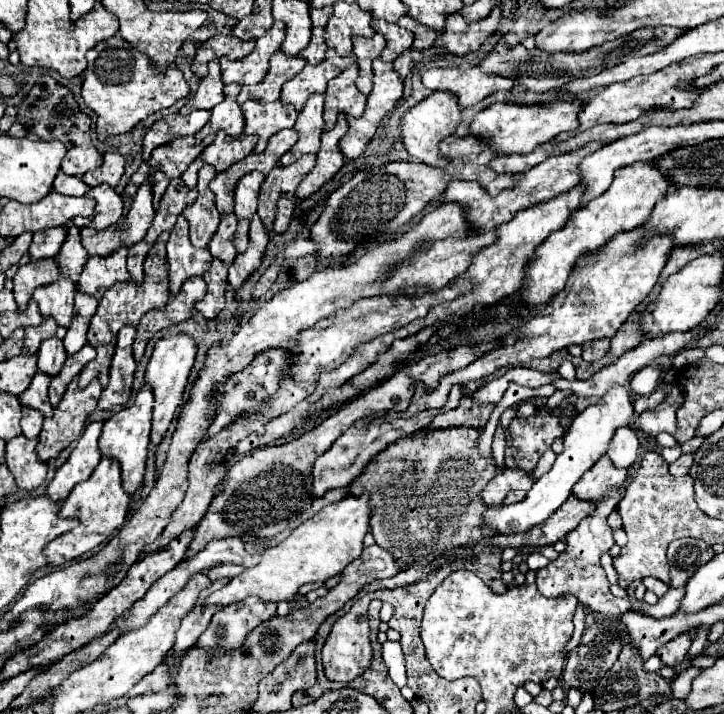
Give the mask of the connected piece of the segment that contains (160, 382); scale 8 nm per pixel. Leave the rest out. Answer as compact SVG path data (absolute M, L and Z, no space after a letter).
M186 334L160 340L152 352L152 358L150 358L148 370L146 370L146 382L150 384L152 394L154 394L152 432L150 432L152 448L156 448L162 442L162 438L164 438L164 434L166 434L166 430L174 418L174 412L182 402L182 394L184 394L184 388L188 382L188 374L190 374L190 368L194 364L194 356L196 356L196 344Z

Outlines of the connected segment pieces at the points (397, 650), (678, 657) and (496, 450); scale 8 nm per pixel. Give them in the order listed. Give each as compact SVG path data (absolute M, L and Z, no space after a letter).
M386 642L382 646L382 656L384 662L388 666L390 678L394 680L394 684L398 684L400 688L406 686L406 666L404 666L404 656L402 656L402 648L398 642Z
M680 634L678 638L670 640L668 644L664 644L662 648L658 648L658 656L662 658L662 662L666 666L672 666L672 668L680 668L684 662L686 662L686 656L688 656L688 648L692 644L692 638L690 634Z
M498 424L492 443L492 451L493 451L493 457L495 459L496 465L499 469L503 469L506 467L505 447L506 447L506 437L504 434L504 430L502 426Z

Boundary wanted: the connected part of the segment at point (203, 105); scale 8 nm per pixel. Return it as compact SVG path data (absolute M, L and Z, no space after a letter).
M214 60L208 66L208 76L200 80L198 92L188 104L180 108L180 114L192 112L192 110L212 110L216 104L224 100L222 88L224 88L224 82L220 78L220 60Z

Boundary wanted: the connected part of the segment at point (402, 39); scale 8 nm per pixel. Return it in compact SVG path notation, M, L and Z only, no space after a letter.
M372 20L372 28L374 28L374 32L378 32L386 38L386 48L380 56L384 62L394 62L402 52L412 48L414 34L400 28L398 24L390 24L384 20Z

